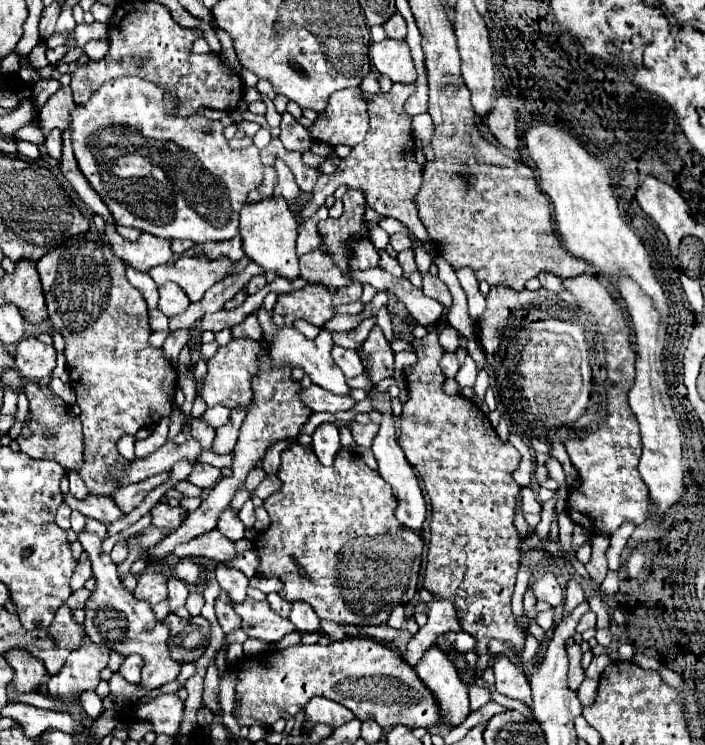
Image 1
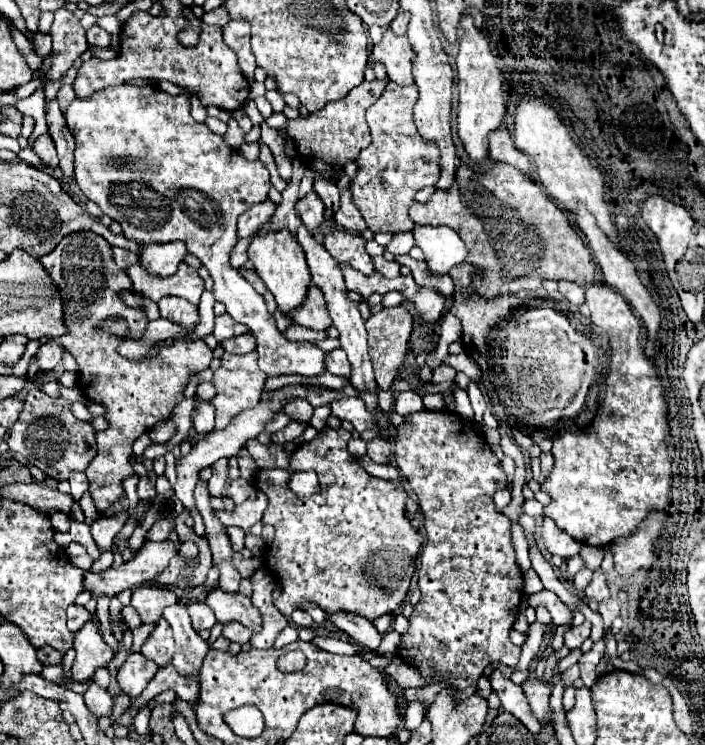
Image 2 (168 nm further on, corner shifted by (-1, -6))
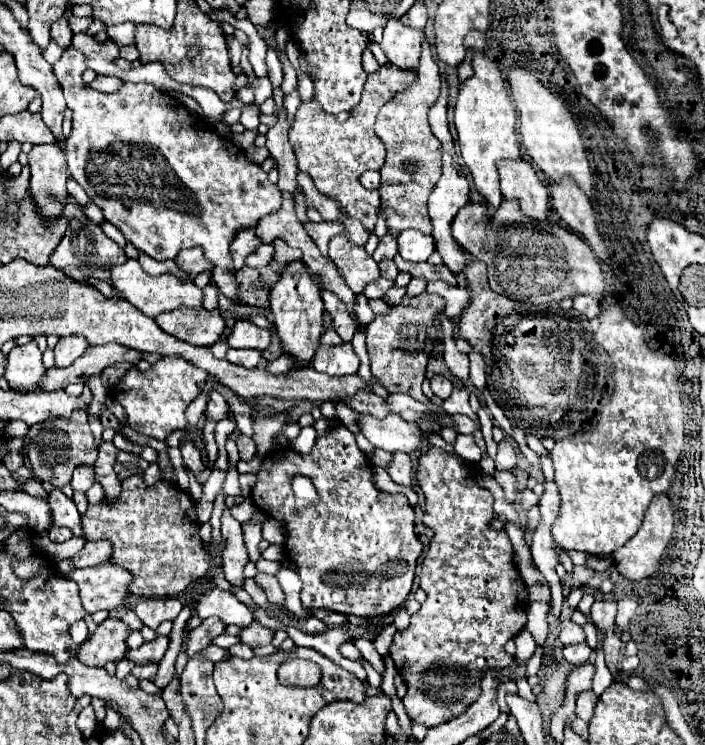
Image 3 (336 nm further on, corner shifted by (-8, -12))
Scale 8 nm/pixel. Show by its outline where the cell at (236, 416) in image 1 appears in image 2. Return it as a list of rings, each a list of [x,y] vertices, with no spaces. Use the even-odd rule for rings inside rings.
[[[220,458],[212,466],[212,478],[208,480],[208,490],[212,496],[224,496],[226,494],[226,480],[228,480],[228,458]]]

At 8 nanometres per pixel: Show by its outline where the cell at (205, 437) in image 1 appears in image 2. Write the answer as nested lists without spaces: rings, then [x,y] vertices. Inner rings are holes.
[[[200,402],[200,406],[194,412],[194,430],[198,434],[208,434],[214,430],[214,406],[210,402]]]

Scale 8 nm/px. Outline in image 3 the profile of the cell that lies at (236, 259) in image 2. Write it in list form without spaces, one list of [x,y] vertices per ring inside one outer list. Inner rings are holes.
[[[261,244],[253,254],[249,254],[245,260],[246,266],[257,268],[257,266],[267,266],[273,258],[273,246],[265,246]]]

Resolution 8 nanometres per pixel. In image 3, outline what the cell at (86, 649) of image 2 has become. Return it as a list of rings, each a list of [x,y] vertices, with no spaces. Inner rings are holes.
[[[107,618],[105,622],[101,622],[101,624],[97,626],[93,638],[91,638],[89,642],[83,642],[83,644],[81,644],[77,658],[79,658],[83,664],[87,664],[87,666],[105,666],[107,662],[117,662],[117,660],[121,660],[121,658],[125,656],[125,652],[127,652],[125,640],[127,640],[129,634],[131,634],[131,630],[129,630],[129,626],[127,626],[125,622],[121,622],[119,618]]]

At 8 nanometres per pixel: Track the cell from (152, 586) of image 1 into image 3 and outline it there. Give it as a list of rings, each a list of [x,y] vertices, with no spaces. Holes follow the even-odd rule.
[[[145,598],[145,600],[139,600],[135,606],[135,614],[151,630],[155,630],[165,620],[173,622],[179,612],[181,612],[179,598]]]

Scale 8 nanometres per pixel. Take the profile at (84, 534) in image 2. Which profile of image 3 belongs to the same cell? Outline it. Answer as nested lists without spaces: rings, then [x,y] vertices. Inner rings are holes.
[[[59,488],[49,494],[49,506],[53,508],[53,526],[69,528],[75,536],[81,536],[81,514],[75,508],[75,502],[67,498]]]

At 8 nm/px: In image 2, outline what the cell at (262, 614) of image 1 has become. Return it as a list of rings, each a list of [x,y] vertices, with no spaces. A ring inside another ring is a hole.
[[[218,588],[218,590],[208,594],[206,604],[214,610],[216,620],[222,622],[222,624],[230,622],[230,620],[236,620],[236,622],[248,626],[252,632],[262,630],[260,610],[252,604],[250,598],[246,598],[242,594],[228,594],[228,592],[222,592]]]

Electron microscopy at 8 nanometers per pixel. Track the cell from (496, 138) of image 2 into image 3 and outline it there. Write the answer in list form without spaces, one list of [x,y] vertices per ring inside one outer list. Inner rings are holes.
[[[523,158],[521,160],[499,160],[497,168],[499,168],[499,182],[501,182],[503,198],[517,200],[519,208],[525,216],[545,224],[547,214],[549,214],[549,188],[539,180],[539,174],[535,172],[535,168]]]

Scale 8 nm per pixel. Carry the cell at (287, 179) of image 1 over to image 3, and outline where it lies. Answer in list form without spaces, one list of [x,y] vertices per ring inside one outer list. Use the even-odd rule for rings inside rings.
[[[275,240],[273,248],[275,248],[275,258],[273,258],[273,262],[275,262],[275,266],[277,266],[279,270],[283,270],[283,268],[285,268],[287,264],[291,264],[293,260],[301,260],[301,252],[299,252],[297,248],[289,248],[283,240]]]

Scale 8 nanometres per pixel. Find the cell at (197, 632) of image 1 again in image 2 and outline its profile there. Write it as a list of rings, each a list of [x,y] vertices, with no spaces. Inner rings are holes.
[[[160,618],[156,624],[156,630],[150,634],[150,638],[142,646],[142,654],[156,662],[160,668],[168,666],[174,656],[174,636],[170,634],[170,624]]]

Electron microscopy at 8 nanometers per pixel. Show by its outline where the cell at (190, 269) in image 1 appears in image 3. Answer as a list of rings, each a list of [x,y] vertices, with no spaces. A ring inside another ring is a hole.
[[[127,260],[121,266],[109,268],[111,278],[109,286],[127,302],[131,302],[135,308],[139,308],[145,316],[155,318],[161,312],[175,310],[179,306],[189,306],[189,308],[201,308],[203,292],[193,284],[193,280],[181,280],[173,274],[161,274],[161,276],[149,276],[137,260]]]

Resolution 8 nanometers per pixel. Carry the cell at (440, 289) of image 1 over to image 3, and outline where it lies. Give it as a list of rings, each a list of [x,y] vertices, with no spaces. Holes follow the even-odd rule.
[[[399,254],[393,258],[397,268],[401,272],[407,272],[415,278],[425,278],[425,280],[443,280],[443,282],[449,282],[449,284],[457,284],[457,278],[453,272],[449,272],[449,268],[445,268],[443,264],[441,266],[433,266],[429,262],[407,262],[403,260]]]

